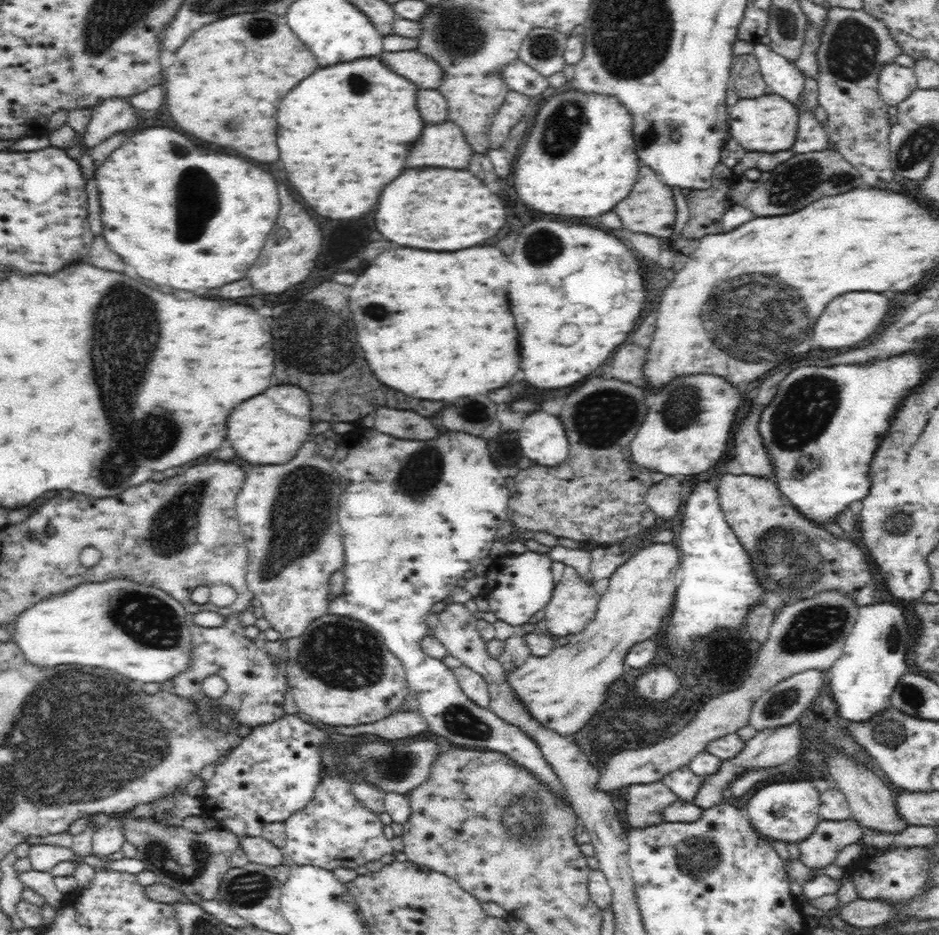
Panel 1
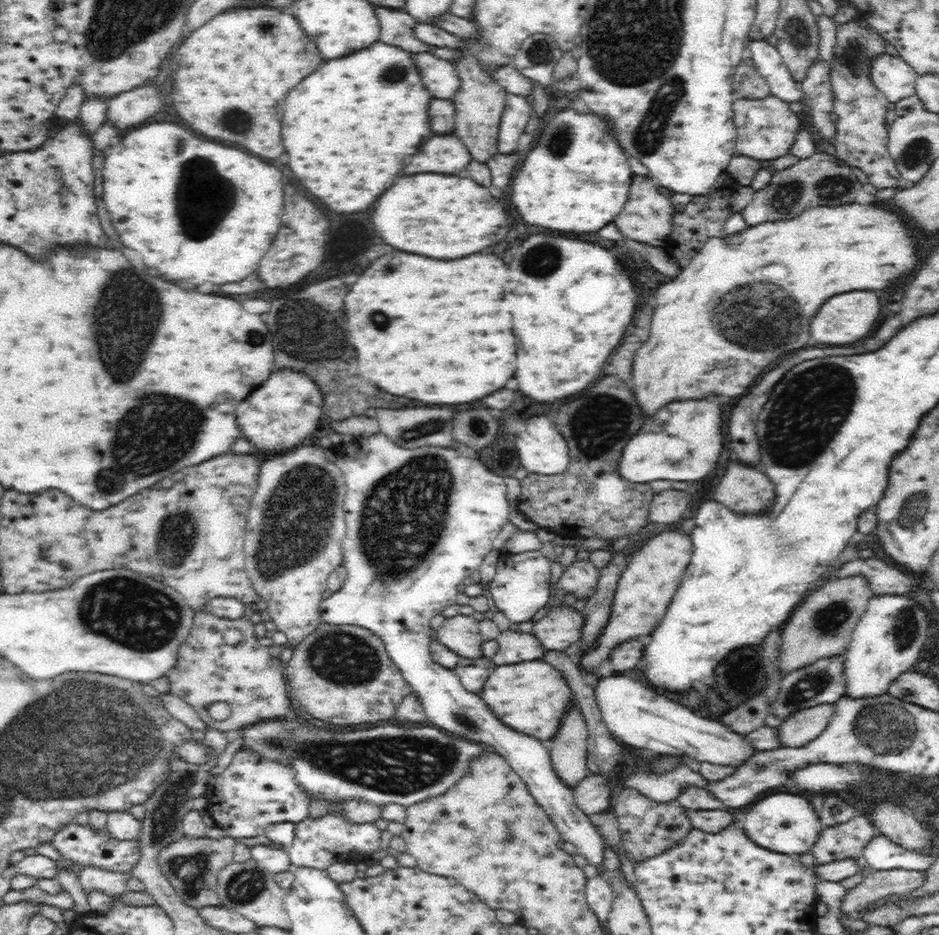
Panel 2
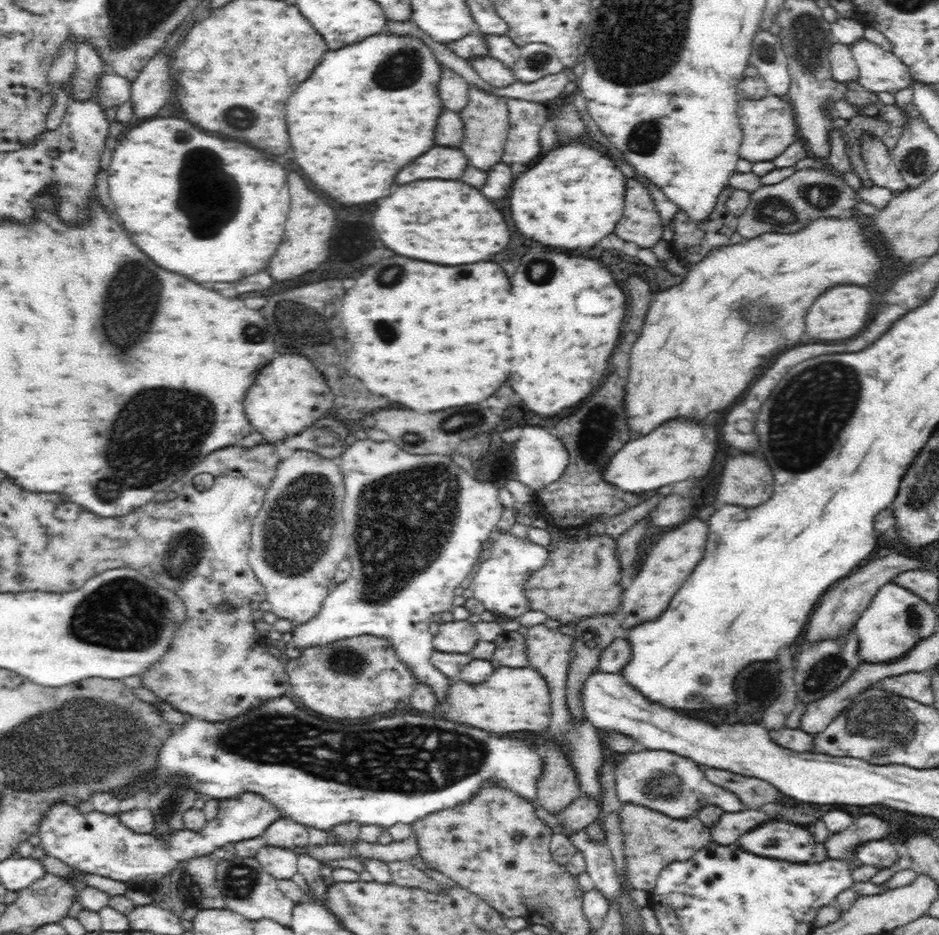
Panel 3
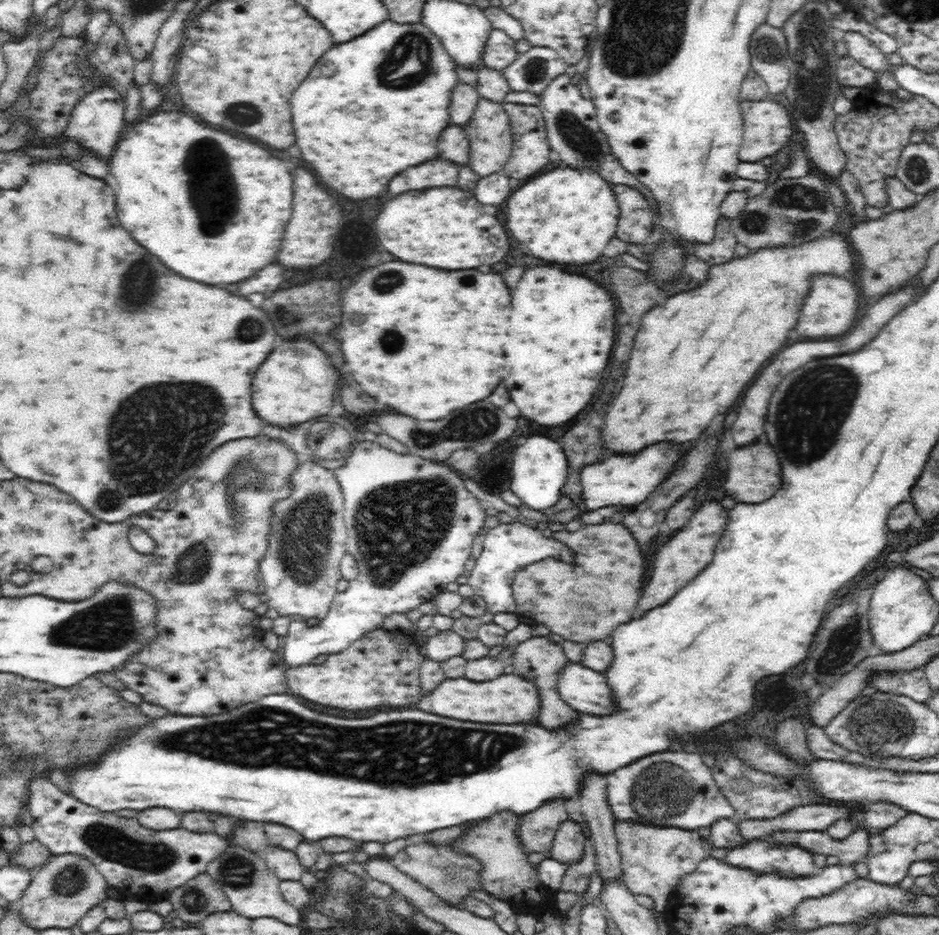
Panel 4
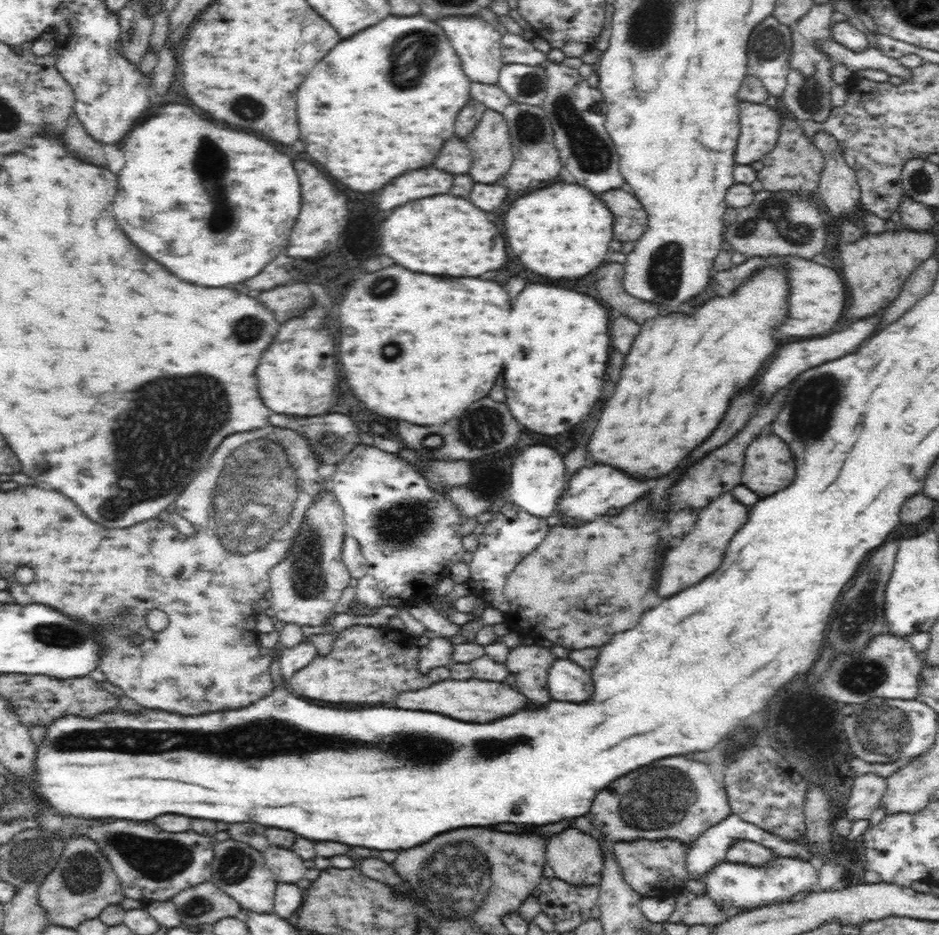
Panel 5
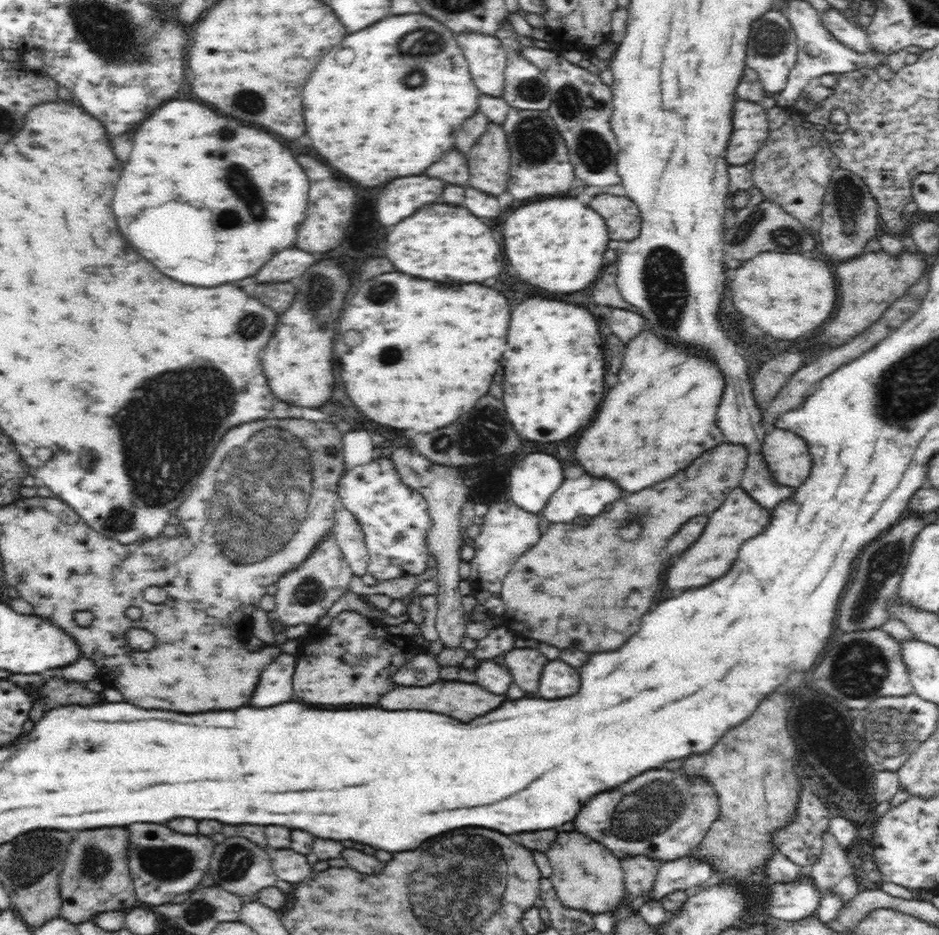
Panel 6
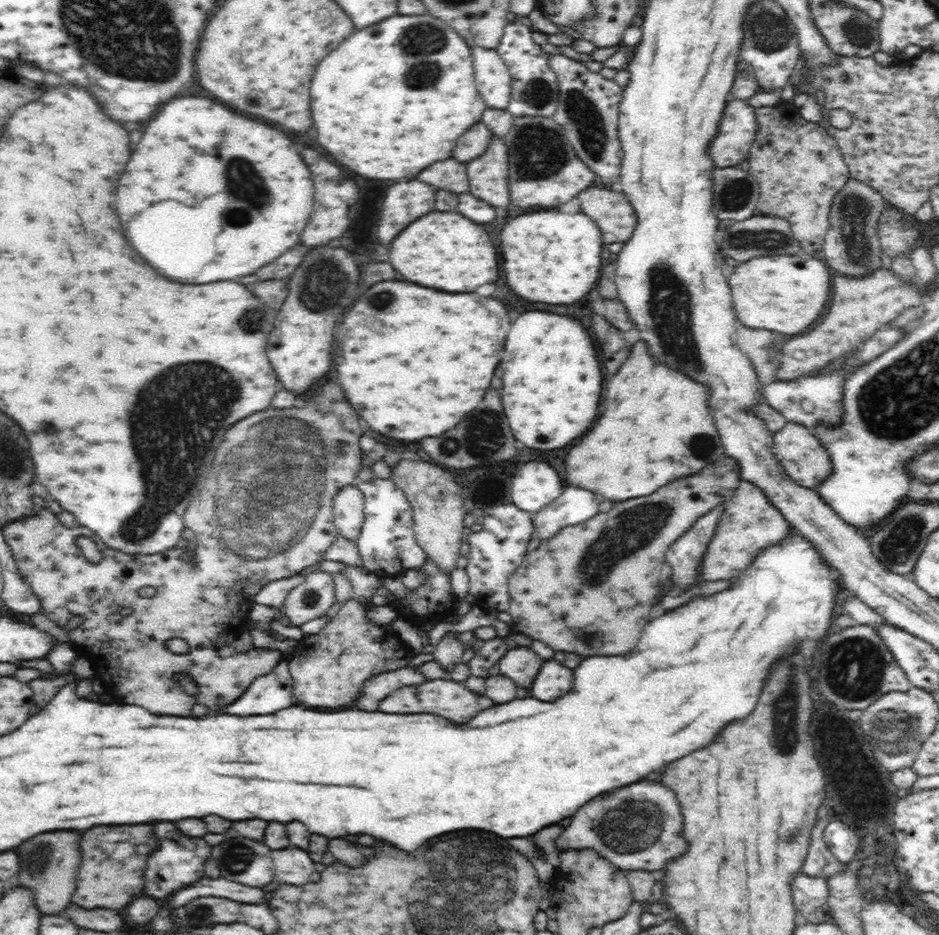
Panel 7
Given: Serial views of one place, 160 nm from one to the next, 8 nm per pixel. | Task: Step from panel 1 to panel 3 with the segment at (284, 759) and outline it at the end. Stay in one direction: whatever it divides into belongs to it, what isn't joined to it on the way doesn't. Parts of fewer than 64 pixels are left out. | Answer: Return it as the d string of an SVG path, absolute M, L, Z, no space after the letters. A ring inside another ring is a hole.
M242 791L229 801L221 800L218 806L216 817L200 832L185 828L168 836L154 836L151 832L132 832L120 822L117 813L104 814L95 810L84 814L67 802L56 802L40 819L40 846L47 855L62 860L78 871L130 882L132 887L139 887L144 882L158 884L165 874L171 875L182 861L192 857L202 858L228 842L237 843L261 836L272 822L285 817L280 809L254 791Z

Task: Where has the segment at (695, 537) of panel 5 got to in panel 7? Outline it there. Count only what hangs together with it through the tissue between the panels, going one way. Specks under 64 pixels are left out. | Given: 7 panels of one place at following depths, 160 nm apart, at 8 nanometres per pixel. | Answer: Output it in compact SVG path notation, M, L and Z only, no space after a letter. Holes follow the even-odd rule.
M750 481L739 482L733 498L725 503L724 514L720 516L715 531L699 570L699 576L710 582L738 578L754 560L756 552L780 544L786 536L799 535L799 532L784 519L782 513L766 499L764 491Z

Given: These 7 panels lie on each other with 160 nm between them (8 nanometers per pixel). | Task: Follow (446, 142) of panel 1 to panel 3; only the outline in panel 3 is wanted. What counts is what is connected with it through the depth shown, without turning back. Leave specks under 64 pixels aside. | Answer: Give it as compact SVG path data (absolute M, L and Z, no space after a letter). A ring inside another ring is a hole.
M434 146L430 148L430 152L422 154L418 160L402 168L402 172L398 172L396 176L396 182L408 184L408 182L426 180L426 178L458 180L468 165L468 159L460 147Z

